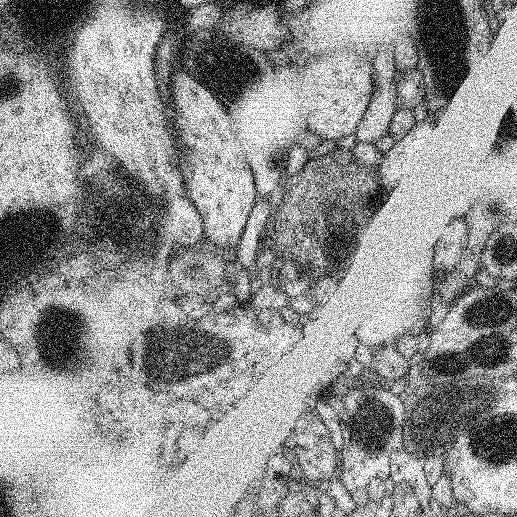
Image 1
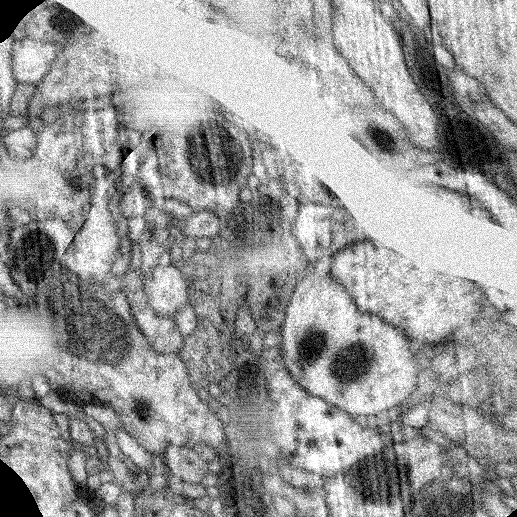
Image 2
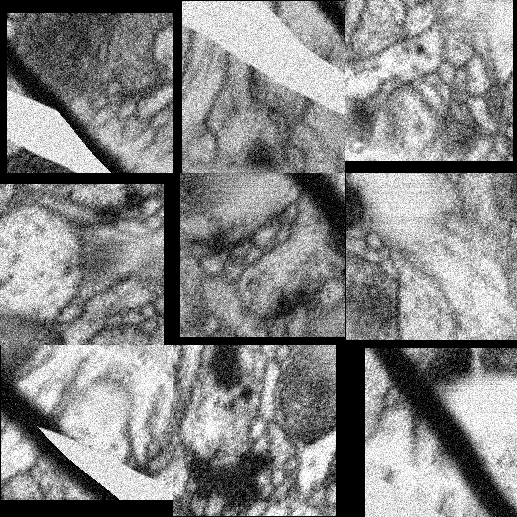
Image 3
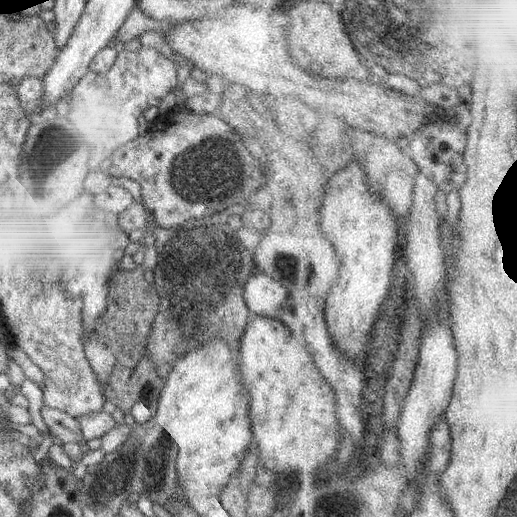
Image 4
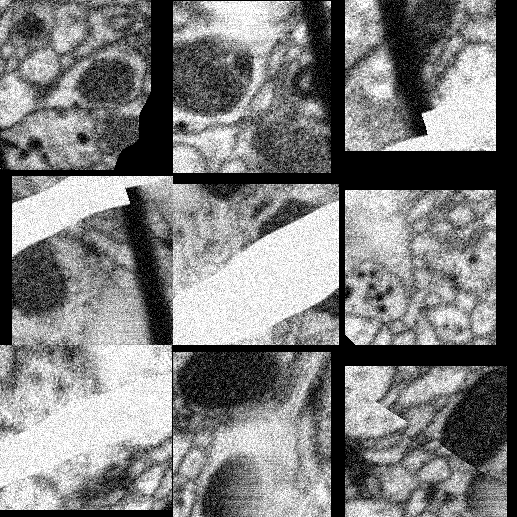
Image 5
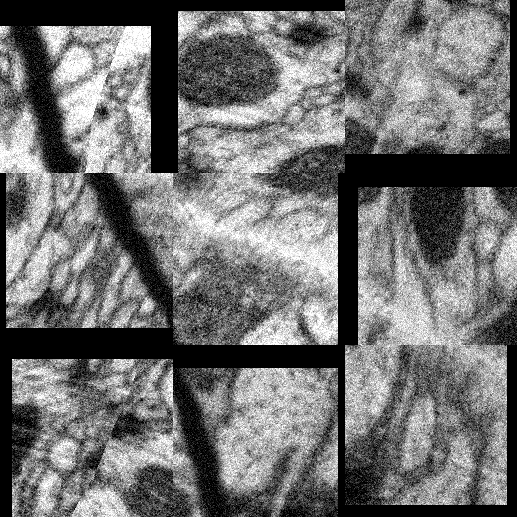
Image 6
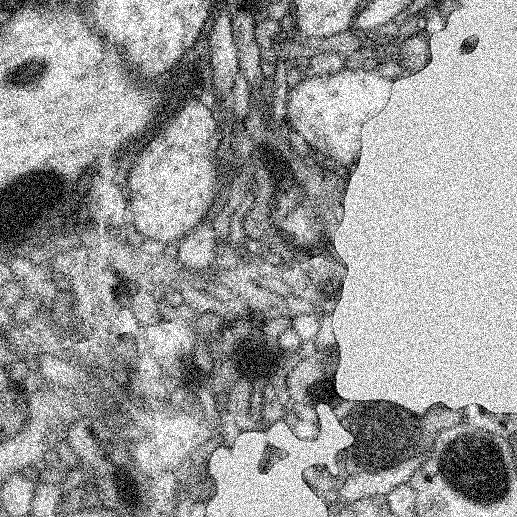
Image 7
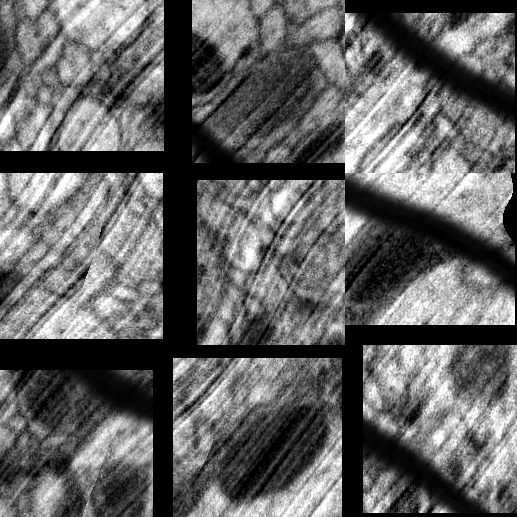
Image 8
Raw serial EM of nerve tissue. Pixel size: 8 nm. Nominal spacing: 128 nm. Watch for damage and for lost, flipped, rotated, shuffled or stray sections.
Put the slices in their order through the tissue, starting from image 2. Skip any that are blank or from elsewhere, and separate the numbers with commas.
2, 4, 3, 6, 5, 1, 8, 7

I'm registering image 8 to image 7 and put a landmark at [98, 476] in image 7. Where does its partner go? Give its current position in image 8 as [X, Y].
[42, 236]

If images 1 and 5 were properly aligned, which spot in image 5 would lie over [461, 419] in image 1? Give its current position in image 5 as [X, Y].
[294, 166]

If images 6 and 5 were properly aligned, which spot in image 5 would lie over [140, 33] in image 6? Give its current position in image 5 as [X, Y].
[230, 145]

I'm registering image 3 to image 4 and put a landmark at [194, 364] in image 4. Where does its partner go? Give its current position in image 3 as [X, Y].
[17, 327]

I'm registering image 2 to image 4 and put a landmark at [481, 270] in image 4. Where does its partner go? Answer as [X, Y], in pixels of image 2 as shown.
[492, 56]

